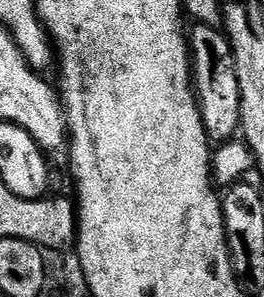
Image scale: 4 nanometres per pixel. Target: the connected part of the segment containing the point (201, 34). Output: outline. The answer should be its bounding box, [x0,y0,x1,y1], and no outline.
[188,24,240,142]

